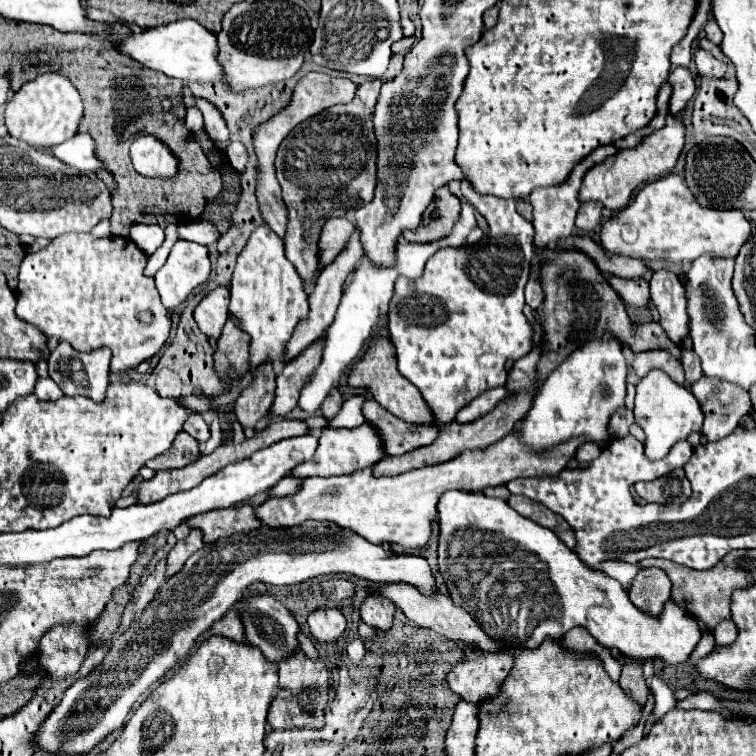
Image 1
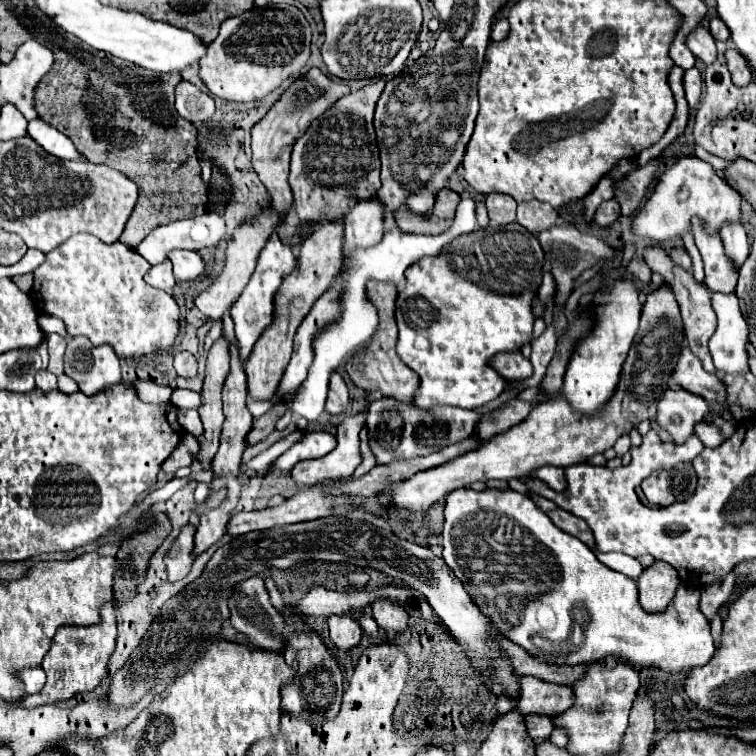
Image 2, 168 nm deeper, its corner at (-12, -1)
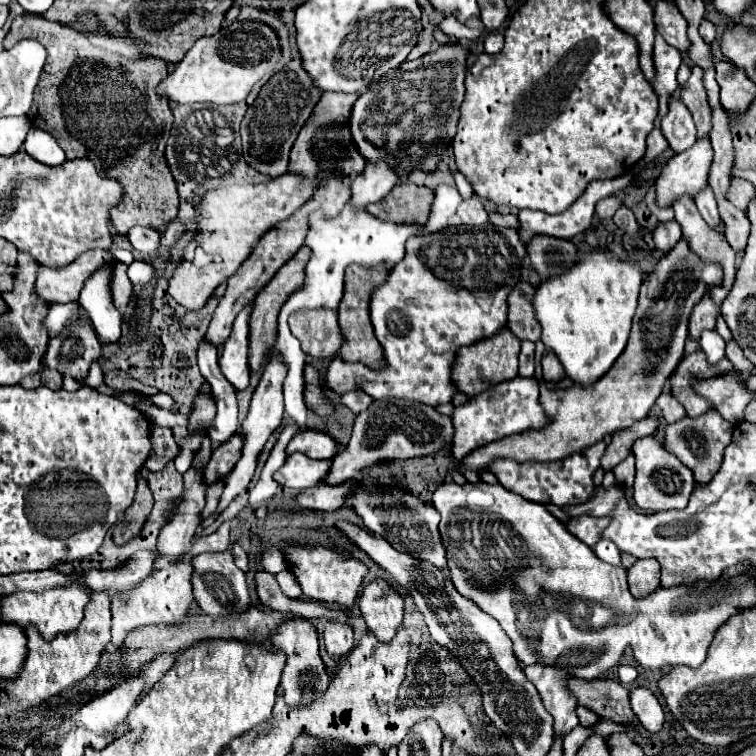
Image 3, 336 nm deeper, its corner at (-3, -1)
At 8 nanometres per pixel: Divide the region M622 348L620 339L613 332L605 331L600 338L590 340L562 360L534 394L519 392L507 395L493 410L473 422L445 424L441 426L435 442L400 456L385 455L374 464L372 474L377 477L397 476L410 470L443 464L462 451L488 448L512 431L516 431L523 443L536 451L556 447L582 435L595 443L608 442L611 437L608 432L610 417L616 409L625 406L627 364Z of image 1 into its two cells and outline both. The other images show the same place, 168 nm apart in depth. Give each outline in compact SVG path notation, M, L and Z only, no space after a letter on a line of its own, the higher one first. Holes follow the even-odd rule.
M605 331L600 338L590 340L562 360L560 365L550 372L542 385L539 385L534 393L534 401L532 401L528 414L520 423L517 423L515 431L521 436L523 443L533 450L539 451L556 447L557 444L582 435L585 436L585 439L595 443L608 442L611 437L608 432L610 417L616 409L625 406L627 364L622 348L623 344L620 339L613 332Z
M529 392L507 395L504 400L498 402L493 410L484 414L484 416L480 416L480 418L476 418L473 422L465 424L452 422L451 424L445 424L441 426L441 433L435 442L428 444L428 446L416 448L416 450L412 450L400 456L385 455L384 459L380 459L374 464L372 474L377 477L397 476L403 472L409 472L410 470L443 464L448 462L448 460L454 459L454 456L460 455L462 451L488 448L488 446L503 439L504 436L510 434L510 432L515 431L517 423L521 422L526 414L528 414L530 407L532 407L534 397L535 395Z

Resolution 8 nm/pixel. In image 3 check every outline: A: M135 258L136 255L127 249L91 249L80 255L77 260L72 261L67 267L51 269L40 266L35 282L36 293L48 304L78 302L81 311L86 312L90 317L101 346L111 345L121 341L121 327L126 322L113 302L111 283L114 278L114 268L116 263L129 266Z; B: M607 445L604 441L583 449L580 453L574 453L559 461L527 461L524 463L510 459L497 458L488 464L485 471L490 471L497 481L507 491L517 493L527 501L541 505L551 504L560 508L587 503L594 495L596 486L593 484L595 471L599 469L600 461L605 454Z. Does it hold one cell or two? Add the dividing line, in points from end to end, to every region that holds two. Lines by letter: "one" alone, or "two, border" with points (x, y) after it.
A: two, border (110, 250), (111, 259), (101, 264), (82, 283), (78, 292), (78, 301)
B: one

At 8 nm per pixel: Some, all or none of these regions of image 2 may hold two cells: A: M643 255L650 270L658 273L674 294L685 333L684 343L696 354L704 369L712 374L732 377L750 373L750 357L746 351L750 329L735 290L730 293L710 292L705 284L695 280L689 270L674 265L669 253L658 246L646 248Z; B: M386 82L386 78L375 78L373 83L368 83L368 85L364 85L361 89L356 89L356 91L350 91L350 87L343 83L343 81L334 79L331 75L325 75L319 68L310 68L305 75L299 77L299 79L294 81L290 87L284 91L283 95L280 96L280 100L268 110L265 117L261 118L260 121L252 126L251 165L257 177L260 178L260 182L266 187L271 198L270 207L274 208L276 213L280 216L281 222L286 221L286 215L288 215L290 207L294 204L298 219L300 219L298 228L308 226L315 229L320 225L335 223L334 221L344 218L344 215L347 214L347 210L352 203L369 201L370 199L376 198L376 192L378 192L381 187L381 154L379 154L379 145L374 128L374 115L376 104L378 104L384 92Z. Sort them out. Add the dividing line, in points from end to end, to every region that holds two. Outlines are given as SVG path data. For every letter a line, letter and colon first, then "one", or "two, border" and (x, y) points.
A: two, border (712, 293), (710, 304), (716, 317), (716, 325), (709, 336), (707, 349), (717, 373)
B: two, border (351, 92), (339, 98), (325, 110), (294, 142), (286, 179), (293, 203)

